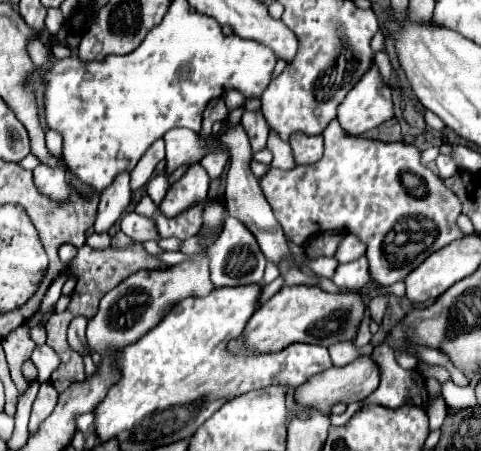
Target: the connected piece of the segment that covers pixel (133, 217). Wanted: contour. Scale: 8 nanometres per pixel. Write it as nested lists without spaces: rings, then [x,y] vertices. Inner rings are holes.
[[[130,212],[122,218],[122,232],[136,242],[146,242],[146,240],[158,242],[160,240],[154,218],[148,218],[148,216],[142,216],[136,212]]]

